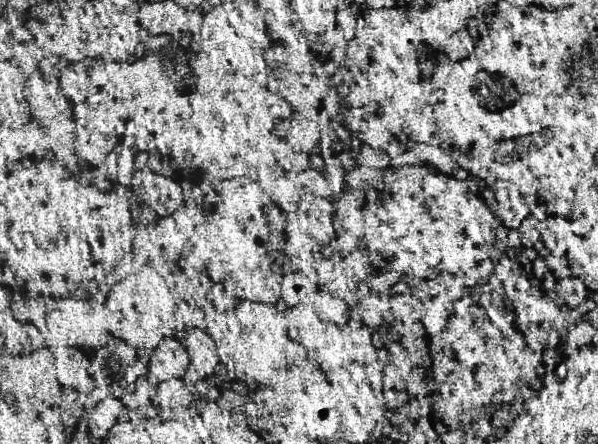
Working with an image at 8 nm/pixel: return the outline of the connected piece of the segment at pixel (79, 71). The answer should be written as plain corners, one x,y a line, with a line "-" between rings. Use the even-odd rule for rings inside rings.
70,64
70,66
60,74
58,84
60,84
64,96
66,96
72,104
84,100
84,96
86,96
86,72
84,72
84,66
82,66
82,64

